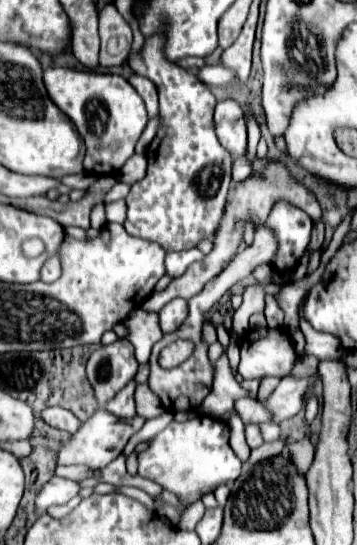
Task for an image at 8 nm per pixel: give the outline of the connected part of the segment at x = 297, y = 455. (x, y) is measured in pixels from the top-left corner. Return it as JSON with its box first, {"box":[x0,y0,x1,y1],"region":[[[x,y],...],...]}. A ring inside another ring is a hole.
{"box":[288,437,315,475],"region":[[[308,437],[288,446],[291,462],[300,474],[306,475],[314,458],[315,449]]]}

